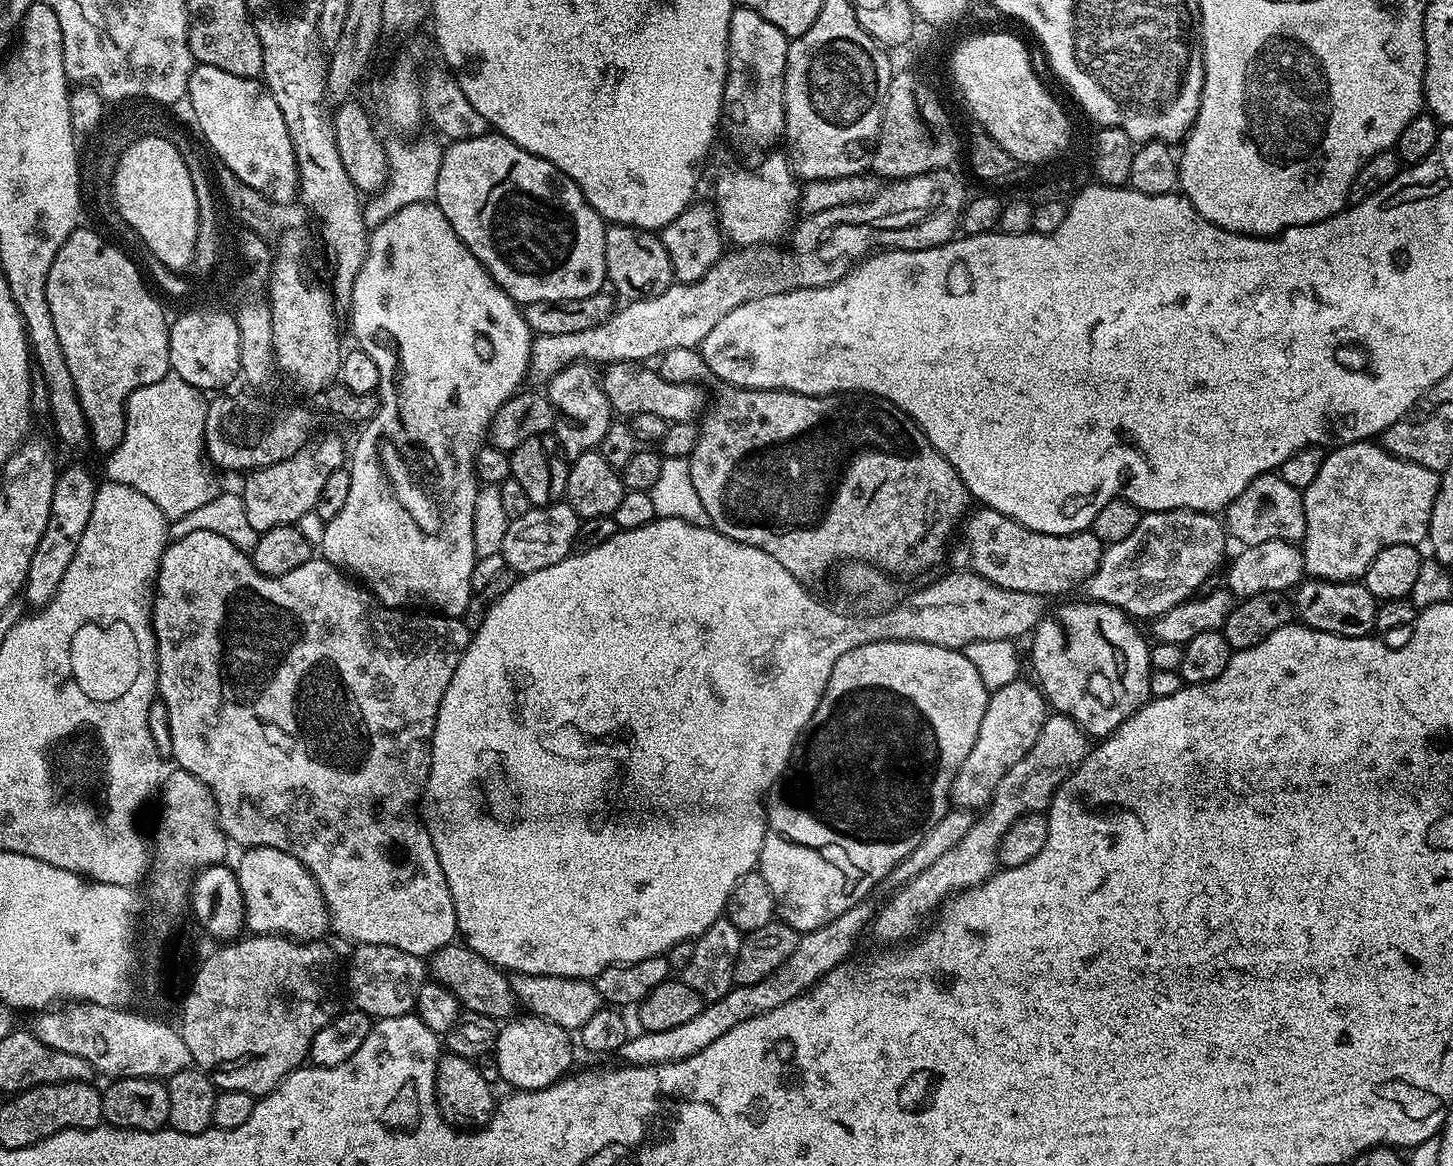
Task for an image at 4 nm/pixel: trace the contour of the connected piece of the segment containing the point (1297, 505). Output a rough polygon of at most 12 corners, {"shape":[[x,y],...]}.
{"shape":[[1254,478],[1222,516],[1240,546],[1306,530],[1301,489]]}

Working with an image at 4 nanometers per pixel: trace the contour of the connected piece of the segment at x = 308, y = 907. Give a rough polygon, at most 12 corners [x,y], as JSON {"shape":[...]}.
{"shape":[[270,846],[239,853],[247,931],[307,942],[330,928],[316,879]]}

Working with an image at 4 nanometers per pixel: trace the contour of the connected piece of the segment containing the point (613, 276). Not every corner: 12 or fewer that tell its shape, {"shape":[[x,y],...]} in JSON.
{"shape":[[605,231],[607,283],[625,301],[674,283],[655,231]]}

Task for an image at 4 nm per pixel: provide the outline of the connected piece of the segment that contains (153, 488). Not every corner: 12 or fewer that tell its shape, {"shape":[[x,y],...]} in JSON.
{"shape":[[135,388],[107,479],[166,518],[210,502],[205,393]]}

